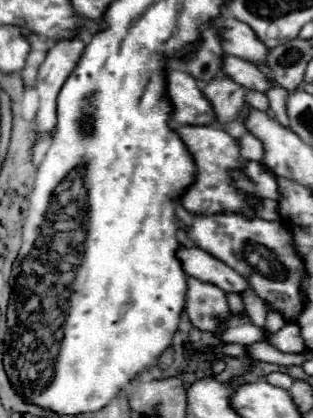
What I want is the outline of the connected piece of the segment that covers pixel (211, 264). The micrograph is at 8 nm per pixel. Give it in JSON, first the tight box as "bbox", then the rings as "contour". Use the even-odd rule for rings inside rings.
{"bbox":[177,246,249,294],"contour":[[[179,246],[177,258],[181,260],[183,272],[187,276],[215,284],[223,292],[239,294],[245,288],[249,288],[249,284],[247,284],[247,280],[243,280],[243,276],[239,276],[233,268],[227,268],[227,264],[223,264],[221,260],[215,260],[209,252],[203,252],[197,246],[193,246],[193,248]]]}

